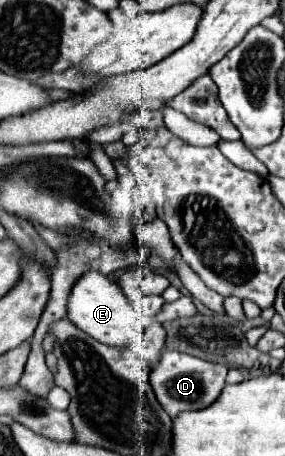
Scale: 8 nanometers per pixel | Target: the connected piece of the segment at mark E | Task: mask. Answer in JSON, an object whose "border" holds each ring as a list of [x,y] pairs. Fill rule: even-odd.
{"border":[[[99,272],[83,274],[73,286],[69,294],[69,320],[97,342],[115,348],[125,348],[133,340],[143,338],[143,328],[137,320],[137,312],[133,310],[133,306],[125,298],[121,288]]]}

